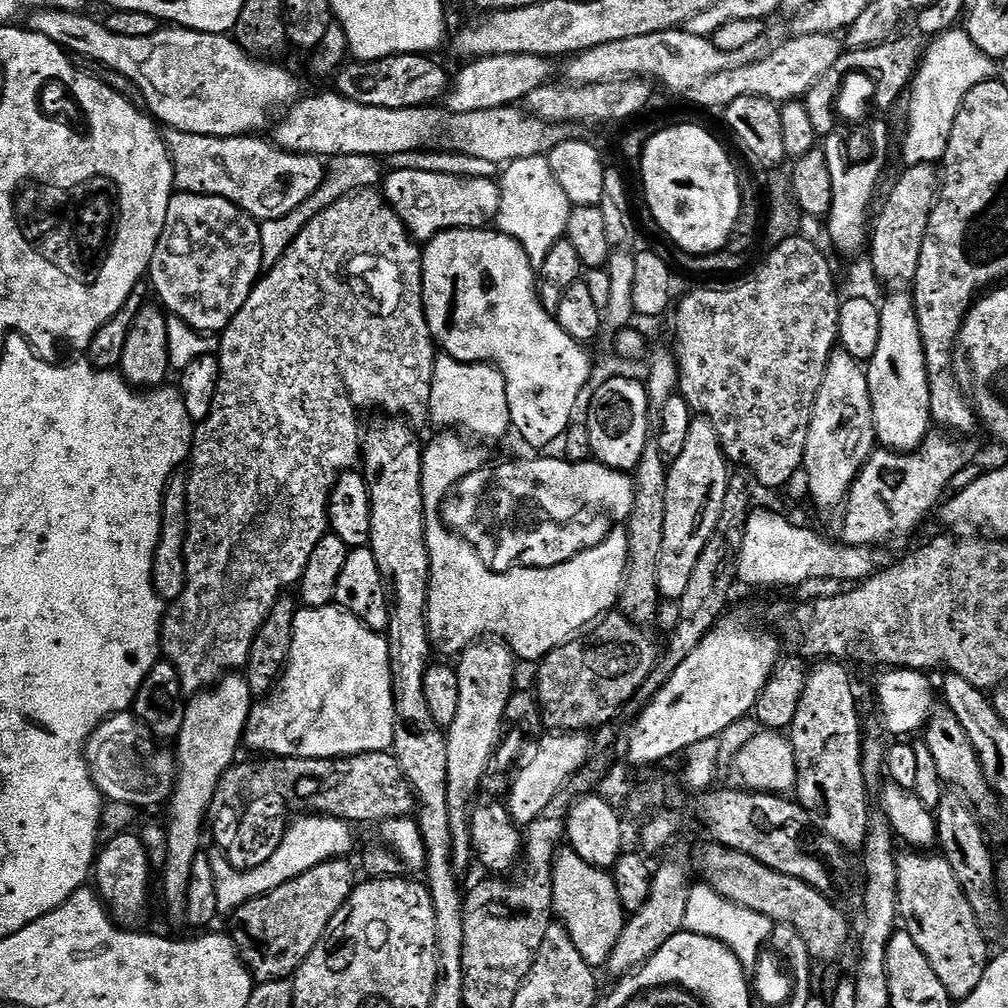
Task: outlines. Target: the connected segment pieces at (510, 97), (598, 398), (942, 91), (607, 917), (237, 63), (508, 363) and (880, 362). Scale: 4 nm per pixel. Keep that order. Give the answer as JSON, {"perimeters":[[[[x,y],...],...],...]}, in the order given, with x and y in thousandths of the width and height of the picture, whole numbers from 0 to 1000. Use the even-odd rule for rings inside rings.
{"perimeters":[[[[478,56],[469,59],[456,72],[451,72],[442,92],[443,110],[445,111],[473,111],[474,109],[490,109],[515,104],[528,89],[533,89],[545,82],[545,61],[539,56]]],[[[607,373],[587,393],[587,402],[583,405],[583,430],[585,431],[585,442],[587,452],[592,460],[599,460],[602,464],[608,464],[614,468],[630,469],[634,462],[638,447],[645,438],[645,425],[643,429],[643,386],[638,380],[626,377],[623,373]]],[[[941,30],[934,32],[932,36],[920,45],[915,59],[903,80],[901,95],[901,132],[897,135],[897,163],[929,163],[936,160],[940,144],[940,134],[944,131],[946,117],[962,89],[974,81],[985,78],[990,71],[989,61],[983,56],[974,54],[970,46],[966,46],[964,39],[960,37],[959,31]]],[[[566,841],[557,842],[549,854],[548,899],[578,952],[588,962],[600,959],[621,916],[619,898],[606,866],[581,855]]],[[[53,8],[39,9],[31,13],[31,15],[27,17],[27,20],[27,27],[31,29],[31,31],[42,34],[46,38],[50,38],[50,42],[57,44],[57,46],[63,48],[64,52],[74,54],[75,56],[84,56],[86,60],[95,60],[99,63],[104,63],[107,67],[112,67],[117,73],[129,77],[129,81],[133,81],[133,85],[137,85],[137,89],[141,89],[146,110],[150,112],[164,128],[176,127],[182,131],[200,133],[201,135],[249,135],[251,133],[258,133],[261,132],[261,127],[267,126],[266,128],[269,128],[271,126],[272,120],[275,118],[274,111],[279,110],[278,112],[281,112],[283,109],[289,107],[300,95],[297,81],[294,80],[284,68],[277,67],[277,65],[274,64],[277,63],[259,62],[257,59],[247,56],[245,52],[239,50],[238,45],[226,34],[213,36],[207,32],[190,32],[188,28],[178,26],[163,26],[145,38],[125,38],[124,36],[113,34],[106,26],[100,23],[100,21],[98,24],[97,21],[90,20],[87,14],[80,12],[59,12]]],[[[451,226],[450,228],[446,228],[445,230],[436,230],[429,238],[424,239],[420,243],[419,246],[419,269],[421,272],[421,300],[420,300],[420,307],[421,307],[421,317],[423,318],[423,322],[425,321],[424,328],[427,330],[428,336],[432,338],[434,342],[443,352],[446,352],[451,355],[451,357],[456,357],[460,361],[487,361],[491,363],[491,365],[496,368],[496,370],[500,373],[500,378],[502,379],[502,395],[504,396],[504,402],[506,403],[506,415],[508,416],[508,425],[510,429],[513,429],[514,432],[517,433],[518,436],[521,437],[522,439],[525,440],[528,444],[540,444],[536,446],[544,446],[548,439],[555,438],[557,434],[559,434],[560,430],[563,427],[563,422],[568,420],[569,413],[567,413],[567,408],[571,405],[571,400],[575,397],[575,388],[578,387],[579,384],[583,381],[583,376],[587,373],[587,357],[583,354],[583,349],[578,340],[574,337],[570,337],[569,335],[565,335],[565,331],[562,331],[562,327],[558,327],[558,323],[552,317],[551,313],[541,308],[538,304],[538,300],[536,299],[536,291],[534,289],[534,270],[533,267],[530,265],[528,258],[522,252],[522,248],[518,248],[518,244],[514,241],[513,238],[508,238],[505,234],[501,234],[499,229],[491,228],[492,230],[484,230],[488,228],[481,228],[480,226]]],[[[900,289],[886,290],[889,291],[881,299],[873,302],[871,347],[867,347],[865,356],[859,361],[863,403],[867,407],[870,438],[886,448],[905,450],[927,425],[925,388],[921,382],[921,364],[911,327],[909,301]]]]}

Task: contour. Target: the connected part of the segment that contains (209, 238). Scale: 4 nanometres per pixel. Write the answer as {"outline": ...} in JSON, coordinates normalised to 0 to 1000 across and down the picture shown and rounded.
{"outline":[[[188,190],[172,193],[165,208],[165,224],[157,236],[149,263],[149,278],[158,301],[170,313],[184,317],[193,329],[217,331],[240,308],[244,296],[260,273],[258,261],[262,258],[262,242],[258,239],[259,223],[226,198],[215,194],[197,194]]]}

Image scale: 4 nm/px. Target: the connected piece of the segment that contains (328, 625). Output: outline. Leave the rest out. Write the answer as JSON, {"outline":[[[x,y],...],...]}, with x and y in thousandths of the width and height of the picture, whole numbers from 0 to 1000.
{"outline":[[[336,601],[323,603],[297,604],[298,608],[290,615],[288,638],[286,640],[286,657],[276,676],[276,682],[269,688],[261,691],[257,696],[251,697],[250,707],[242,725],[241,737],[246,738],[258,748],[269,748],[274,752],[312,752],[313,754],[334,754],[340,750],[354,750],[364,746],[384,746],[391,736],[391,692],[389,691],[389,670],[387,669],[387,653],[385,652],[385,636],[376,627],[369,627],[355,613],[351,613]]]}

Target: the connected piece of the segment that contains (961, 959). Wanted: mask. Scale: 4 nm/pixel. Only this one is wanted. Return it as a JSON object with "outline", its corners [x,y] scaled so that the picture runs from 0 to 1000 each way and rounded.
{"outline":[[[897,843],[897,846],[894,844],[890,848],[891,895],[889,899],[891,909],[895,914],[896,924],[901,925],[903,931],[907,931],[911,942],[915,942],[915,946],[919,946],[923,958],[927,958],[927,966],[931,966],[935,978],[938,978],[945,993],[951,994],[962,986],[966,986],[966,982],[970,982],[970,974],[974,974],[980,961],[982,943],[980,944],[980,937],[976,934],[978,926],[968,914],[968,908],[954,879],[950,879],[950,871],[946,871],[946,863],[942,859],[942,855],[938,855],[936,848],[933,847],[921,848],[925,847],[918,847],[913,843]]]}

